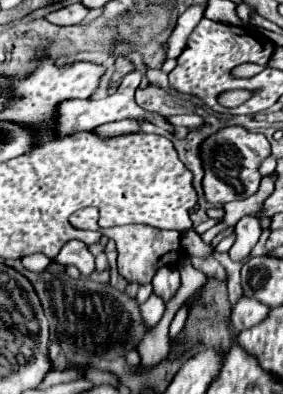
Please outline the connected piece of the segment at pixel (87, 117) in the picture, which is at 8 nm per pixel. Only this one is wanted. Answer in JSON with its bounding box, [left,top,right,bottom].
[53,70,173,138]

